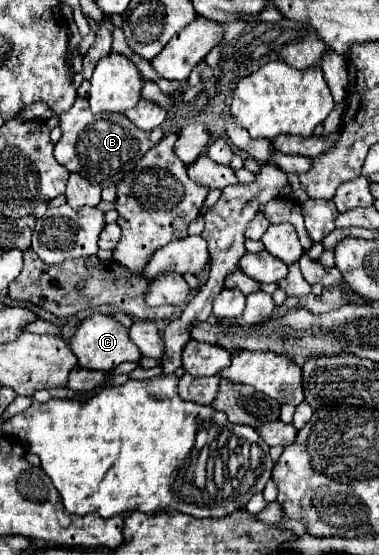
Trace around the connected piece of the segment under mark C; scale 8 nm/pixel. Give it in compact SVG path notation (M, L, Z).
M92 313L90 317L86 317L80 323L78 331L74 333L70 341L70 349L76 355L78 365L90 371L110 371L124 361L140 361L140 351L128 337L128 329L106 313Z

